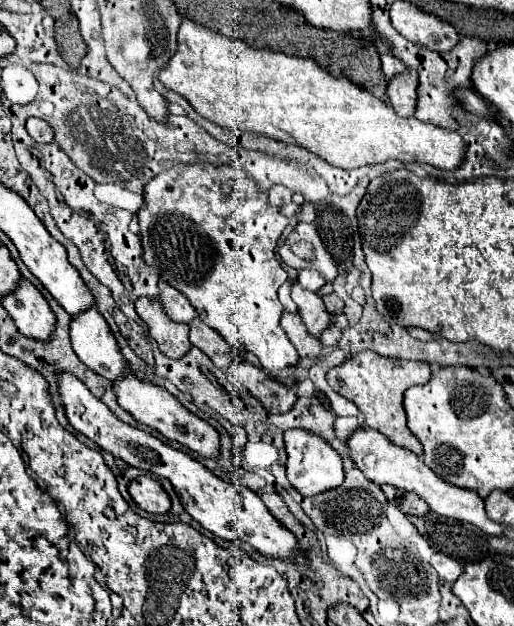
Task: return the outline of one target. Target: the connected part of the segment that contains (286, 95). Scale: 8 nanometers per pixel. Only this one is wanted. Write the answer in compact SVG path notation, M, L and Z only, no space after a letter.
M184 19L180 25L178 49L166 63L166 67L160 71L160 81L168 89L182 95L200 117L224 129L256 133L274 141L304 147L326 163L340 169L356 169L364 165L384 163L388 159L398 159L404 163L428 163L432 167L450 171L458 169L462 159L466 159L468 147L458 133L450 129L440 129L430 123L422 123L416 117L398 117L388 103L380 101L378 97L360 89L348 79L332 77L326 69L314 65L312 59L258 51L212 29L208 31L190 19Z

